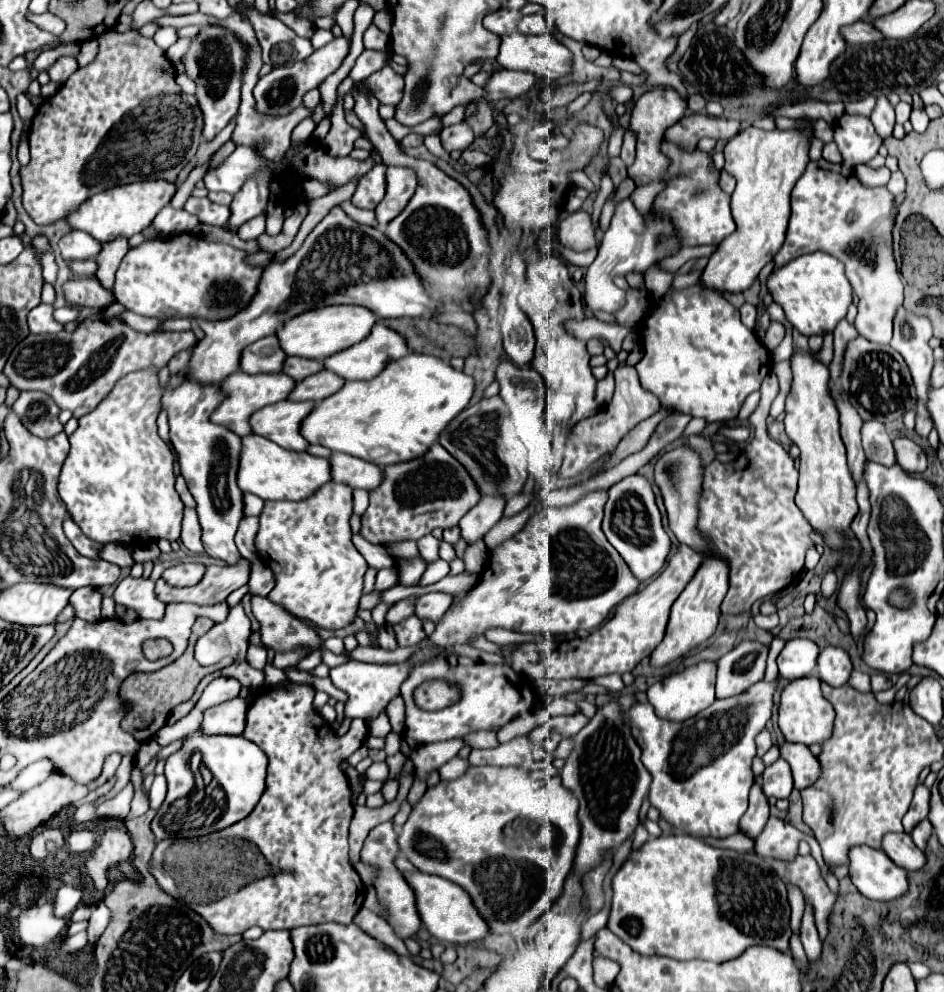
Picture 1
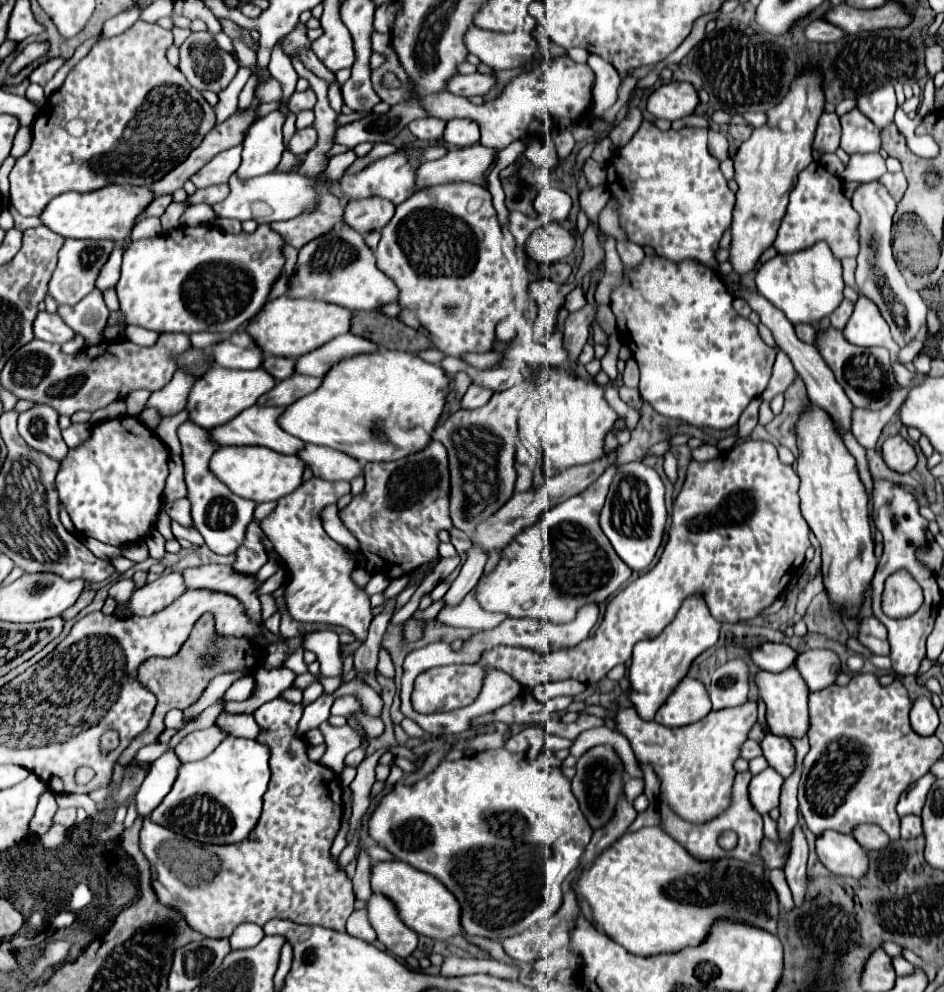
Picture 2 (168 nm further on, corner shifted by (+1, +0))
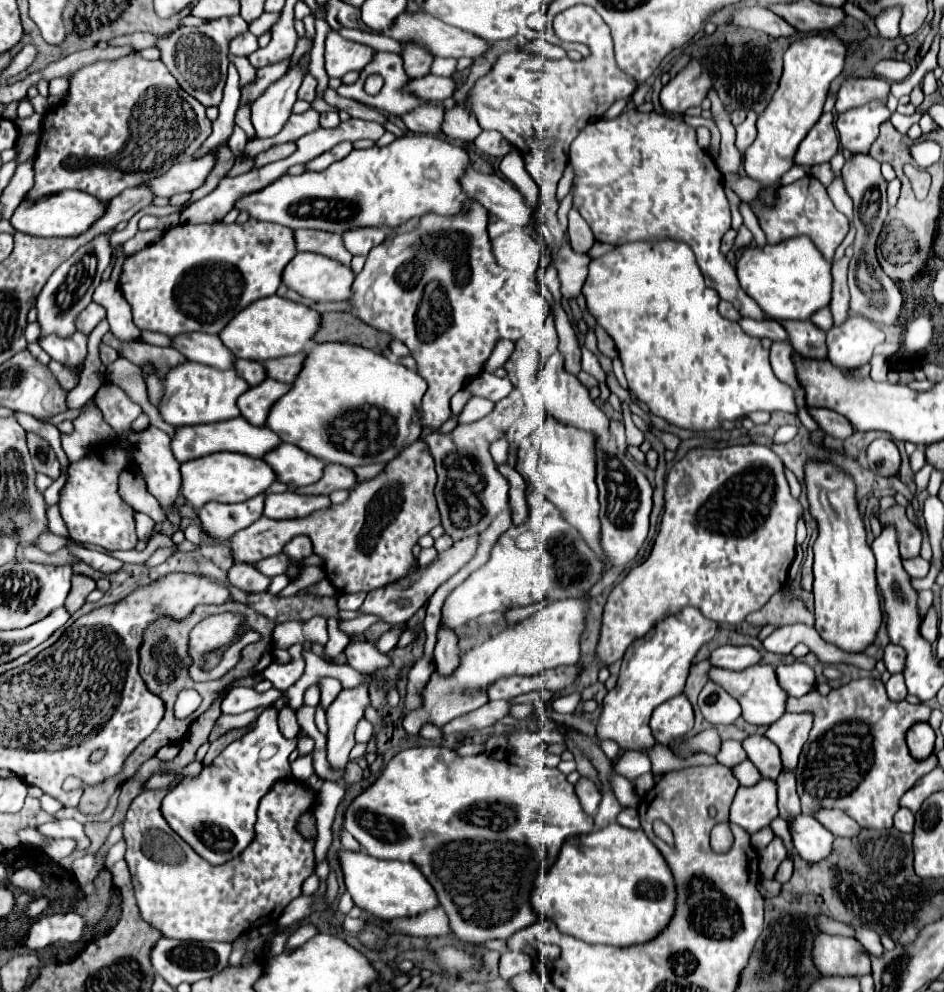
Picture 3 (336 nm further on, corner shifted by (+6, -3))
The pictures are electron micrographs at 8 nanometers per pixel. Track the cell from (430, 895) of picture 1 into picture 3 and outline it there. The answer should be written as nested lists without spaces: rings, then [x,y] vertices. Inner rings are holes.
[[[342,851],[340,863],[344,871],[346,889],[350,891],[354,903],[380,919],[402,919],[402,917],[416,917],[420,913],[426,913],[428,909],[438,907],[438,897],[434,895],[434,889],[426,881],[426,877],[414,867],[412,863],[402,861],[382,861],[374,859],[366,853],[352,853]]]

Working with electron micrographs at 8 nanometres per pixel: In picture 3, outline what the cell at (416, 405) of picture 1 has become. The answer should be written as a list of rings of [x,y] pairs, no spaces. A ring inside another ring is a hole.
[[[320,343],[312,345],[292,391],[274,403],[266,425],[284,443],[292,443],[328,463],[338,463],[344,467],[388,463],[398,455],[398,451],[420,439],[420,399],[426,393],[426,387],[428,385],[422,375],[410,371],[398,361],[390,361],[382,353],[348,343]],[[330,427],[336,429],[338,445],[330,441]]]

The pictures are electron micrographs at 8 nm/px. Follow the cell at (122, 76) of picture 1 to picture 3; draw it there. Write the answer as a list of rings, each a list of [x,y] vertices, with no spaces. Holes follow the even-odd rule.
[[[138,51],[114,61],[96,61],[80,67],[70,75],[68,97],[50,107],[42,121],[38,151],[34,157],[34,187],[26,193],[26,201],[52,195],[54,191],[78,189],[110,201],[128,187],[142,185],[146,179],[164,175],[174,163],[188,161],[194,151],[212,133],[212,121],[206,117],[204,105],[182,91],[178,81],[166,71],[162,61],[148,61]]]

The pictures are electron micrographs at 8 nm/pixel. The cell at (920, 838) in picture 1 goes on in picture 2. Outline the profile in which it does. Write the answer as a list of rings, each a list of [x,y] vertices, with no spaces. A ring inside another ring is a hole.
[[[903,816],[901,818],[901,838],[911,838],[911,836],[921,836],[921,818],[919,816]]]

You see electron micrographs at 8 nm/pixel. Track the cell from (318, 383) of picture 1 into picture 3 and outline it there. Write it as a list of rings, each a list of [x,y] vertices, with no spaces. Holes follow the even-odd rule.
[[[266,379],[258,387],[252,387],[250,391],[246,391],[246,395],[242,395],[238,399],[242,417],[254,425],[264,425],[268,411],[272,409],[272,403],[276,403],[290,389],[292,389],[292,385],[280,383],[274,379]]]

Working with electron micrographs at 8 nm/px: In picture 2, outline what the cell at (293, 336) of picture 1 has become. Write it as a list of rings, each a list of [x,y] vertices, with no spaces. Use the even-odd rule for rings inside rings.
[[[279,296],[269,300],[263,310],[253,316],[245,328],[245,332],[255,340],[263,354],[283,356],[283,358],[299,358],[327,340],[345,334],[351,326],[351,312],[337,304],[327,304],[321,300],[307,300],[307,298],[289,298]]]

